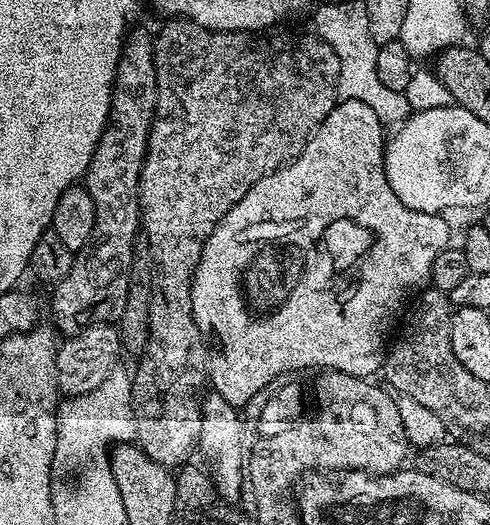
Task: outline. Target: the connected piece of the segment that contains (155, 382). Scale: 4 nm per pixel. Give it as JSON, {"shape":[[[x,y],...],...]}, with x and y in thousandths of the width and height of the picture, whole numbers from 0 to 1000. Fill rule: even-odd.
{"shape":[[[373,36],[337,38],[327,65],[316,65],[310,88],[314,90],[314,112],[318,114],[318,149],[322,150],[322,196],[318,198],[318,225],[310,229],[310,248],[302,259],[302,286],[286,335],[286,425],[290,444],[302,450],[302,474],[310,480],[310,497],[327,510],[327,522],[318,528],[318,568],[302,589],[302,688],[294,688],[280,699],[269,720],[269,781],[278,792],[278,829],[273,840],[286,850],[286,857],[314,882],[335,886],[345,897],[378,884],[384,870],[404,848],[412,796],[408,796],[410,750],[400,750],[408,739],[418,737],[427,724],[424,680],[429,657],[420,648],[410,613],[392,606],[392,539],[396,522],[408,507],[408,488],[416,476],[416,461],[429,446],[441,438],[447,421],[457,419],[473,396],[488,390],[494,377],[539,335],[551,333],[563,322],[576,320],[590,307],[602,307],[618,284],[629,278],[645,244],[673,219],[673,211],[690,198],[686,160],[692,147],[692,112],[669,101],[669,86],[653,86],[653,78],[637,78],[637,70],[555,70],[555,78],[522,78],[514,61],[502,63],[447,63],[443,55],[422,55],[394,40]]]}

